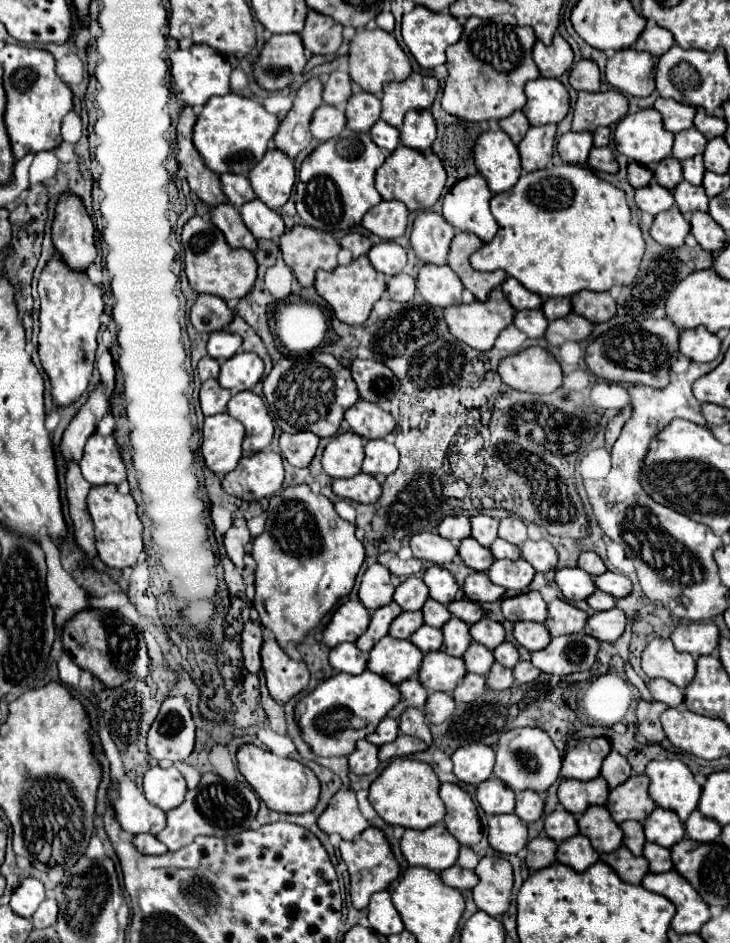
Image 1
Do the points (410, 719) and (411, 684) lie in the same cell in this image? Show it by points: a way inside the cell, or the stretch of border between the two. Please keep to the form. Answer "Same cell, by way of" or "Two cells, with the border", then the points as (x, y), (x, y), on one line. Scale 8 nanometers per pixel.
Two cells, with the border (398, 719), (401, 717), (401, 714), (404, 712), (404, 709), (418, 708), (419, 710), (424, 711)

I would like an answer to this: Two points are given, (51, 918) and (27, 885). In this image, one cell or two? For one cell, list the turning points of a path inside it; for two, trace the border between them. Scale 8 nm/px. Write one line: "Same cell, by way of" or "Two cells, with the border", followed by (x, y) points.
Two cells, with the border (31, 919), (37, 908), (41, 905), (41, 902), (46, 900), (46, 898)

